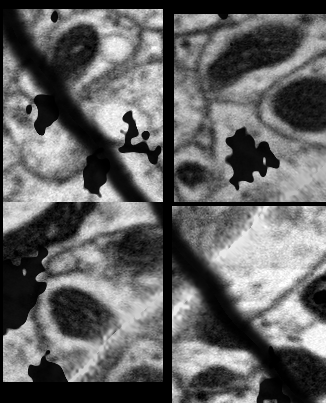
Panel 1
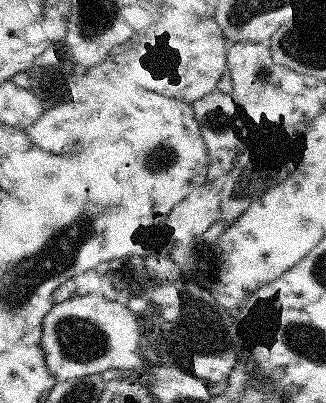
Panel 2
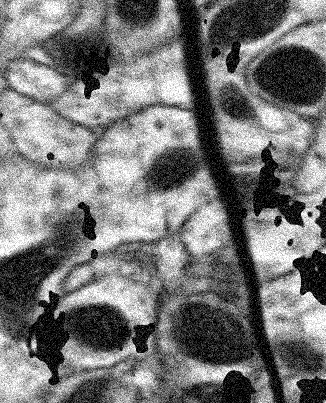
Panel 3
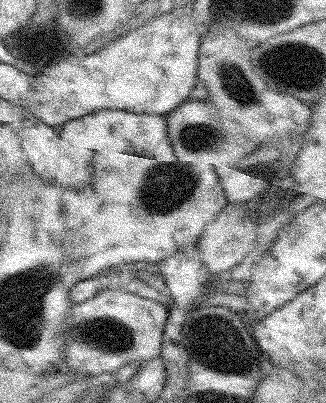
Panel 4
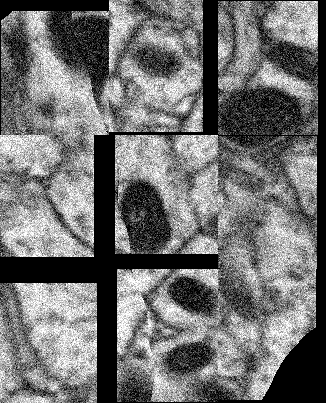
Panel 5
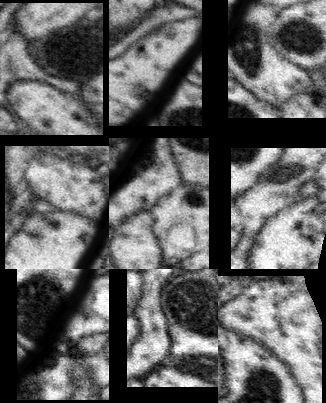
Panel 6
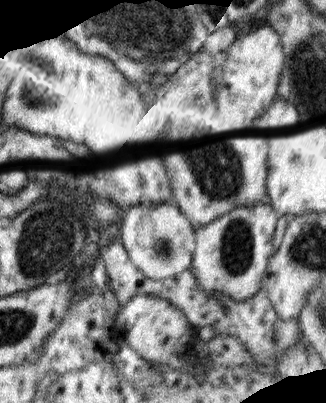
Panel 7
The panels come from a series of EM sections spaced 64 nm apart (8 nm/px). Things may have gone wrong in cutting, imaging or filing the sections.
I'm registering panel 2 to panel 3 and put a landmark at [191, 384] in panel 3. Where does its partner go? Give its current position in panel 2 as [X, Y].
[185, 399]

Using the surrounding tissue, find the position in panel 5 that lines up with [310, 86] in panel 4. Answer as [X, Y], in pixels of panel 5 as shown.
[233, 395]

